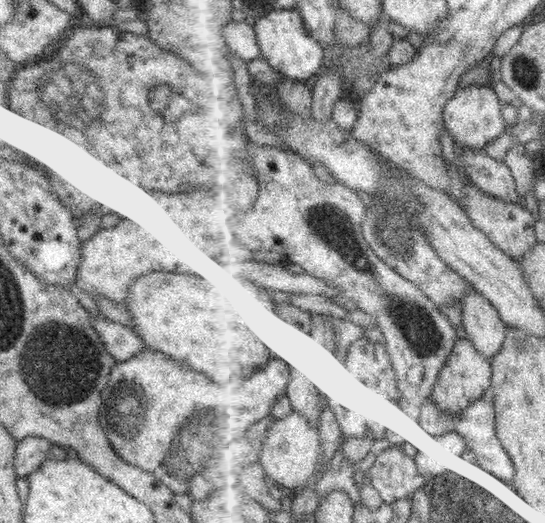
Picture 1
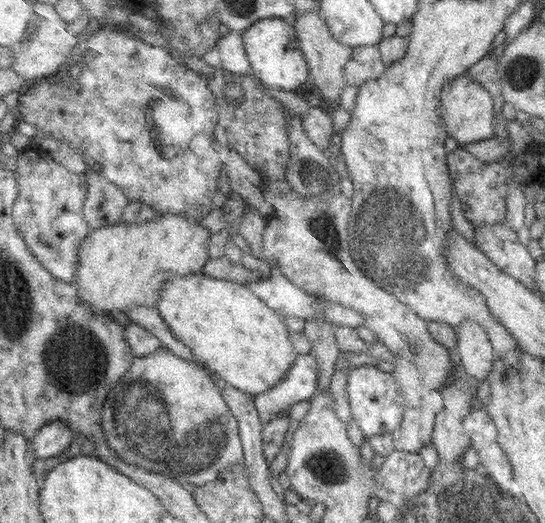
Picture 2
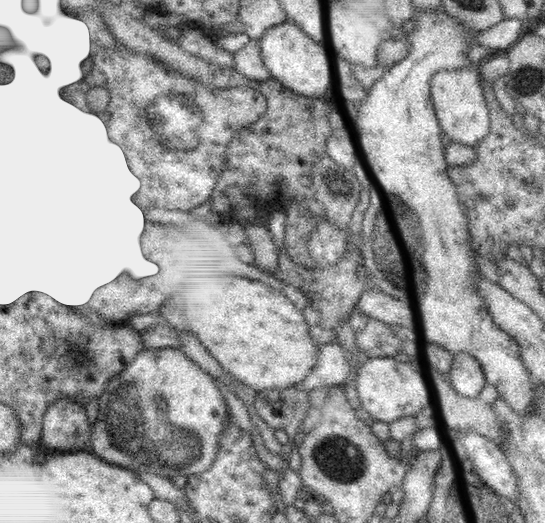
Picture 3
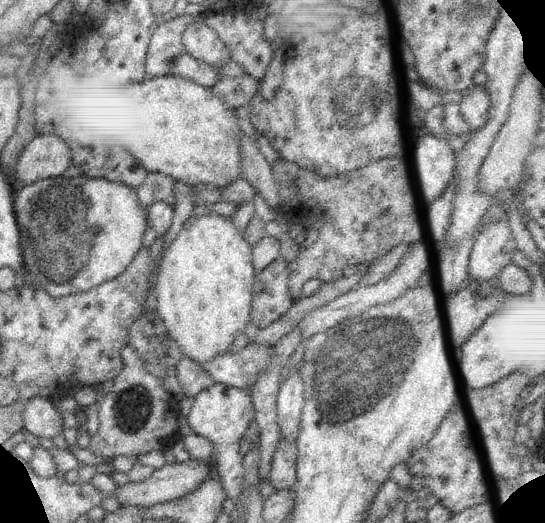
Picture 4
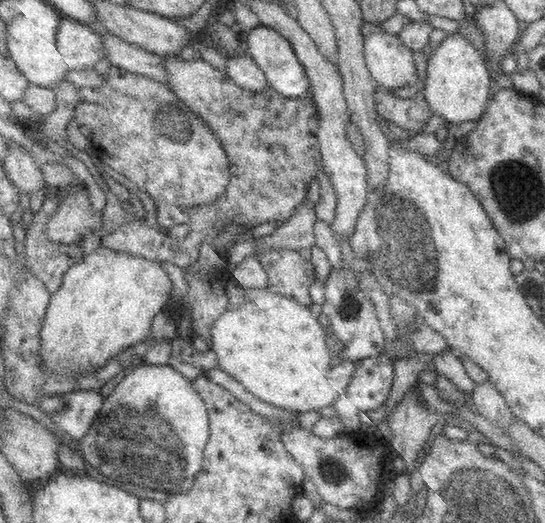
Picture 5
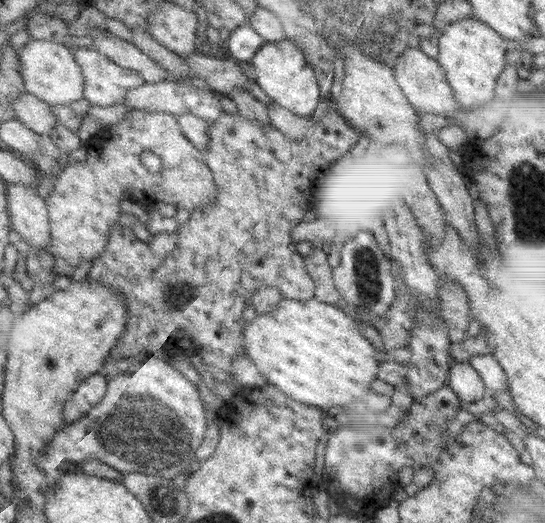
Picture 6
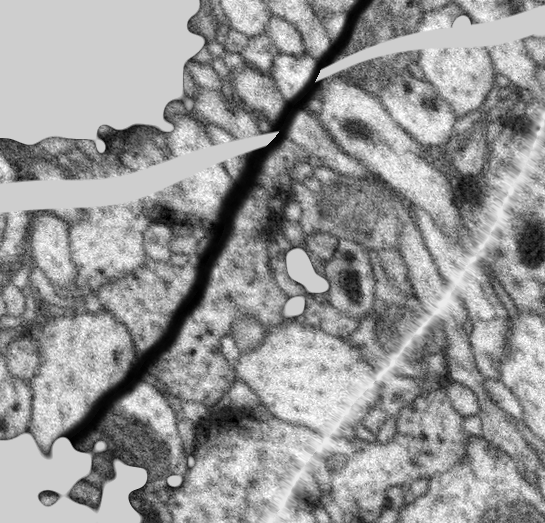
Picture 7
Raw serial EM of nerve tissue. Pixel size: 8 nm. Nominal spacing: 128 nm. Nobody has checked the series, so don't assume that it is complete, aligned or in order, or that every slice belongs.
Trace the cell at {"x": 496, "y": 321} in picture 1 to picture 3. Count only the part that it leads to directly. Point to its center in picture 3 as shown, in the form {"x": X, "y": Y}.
{"x": 468, "y": 379}

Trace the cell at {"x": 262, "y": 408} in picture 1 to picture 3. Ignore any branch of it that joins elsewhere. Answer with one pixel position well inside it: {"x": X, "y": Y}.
{"x": 334, "y": 357}

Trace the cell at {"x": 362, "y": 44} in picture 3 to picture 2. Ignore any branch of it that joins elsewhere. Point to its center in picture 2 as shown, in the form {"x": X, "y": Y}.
{"x": 354, "y": 22}

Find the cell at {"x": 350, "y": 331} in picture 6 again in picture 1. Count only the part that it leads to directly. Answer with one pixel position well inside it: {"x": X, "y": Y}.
{"x": 200, "y": 322}

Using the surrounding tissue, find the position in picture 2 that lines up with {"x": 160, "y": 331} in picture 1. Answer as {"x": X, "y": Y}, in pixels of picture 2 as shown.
{"x": 170, "y": 325}

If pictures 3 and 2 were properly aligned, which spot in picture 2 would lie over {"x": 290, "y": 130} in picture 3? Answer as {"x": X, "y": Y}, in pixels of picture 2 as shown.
{"x": 271, "y": 127}

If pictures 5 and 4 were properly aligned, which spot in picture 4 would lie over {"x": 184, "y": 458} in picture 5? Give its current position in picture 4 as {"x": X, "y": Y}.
{"x": 67, "y": 274}

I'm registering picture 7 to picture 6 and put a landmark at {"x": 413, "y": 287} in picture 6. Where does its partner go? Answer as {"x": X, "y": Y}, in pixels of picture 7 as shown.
{"x": 399, "y": 309}

